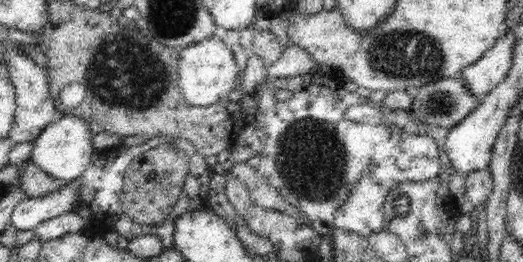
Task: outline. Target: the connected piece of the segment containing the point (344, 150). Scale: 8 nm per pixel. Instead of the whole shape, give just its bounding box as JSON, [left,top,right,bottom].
[254,75,368,235]

